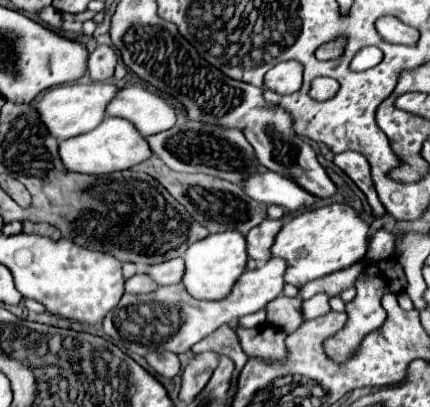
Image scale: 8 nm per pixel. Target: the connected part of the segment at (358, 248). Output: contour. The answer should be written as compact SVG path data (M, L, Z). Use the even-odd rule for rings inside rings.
M333 203L313 211L299 213L291 221L287 221L275 235L271 257L287 261L285 283L291 283L297 289L301 289L311 279L325 277L333 271L345 269L361 261L367 253L367 241L369 241L369 225L349 205Z

